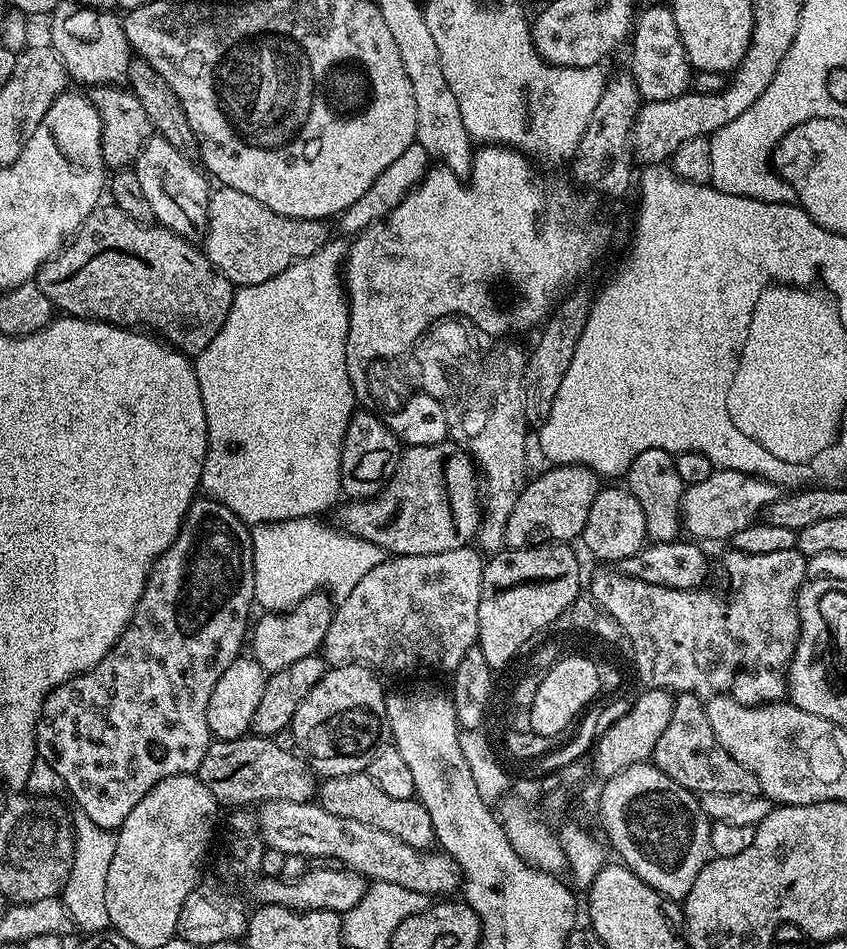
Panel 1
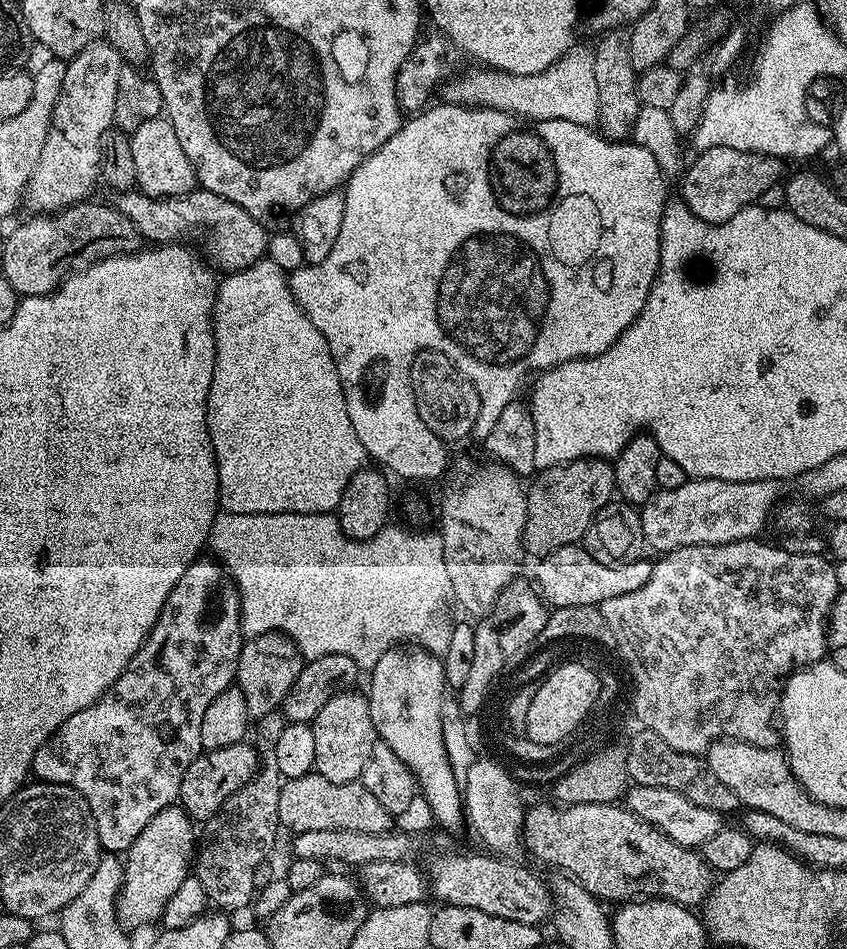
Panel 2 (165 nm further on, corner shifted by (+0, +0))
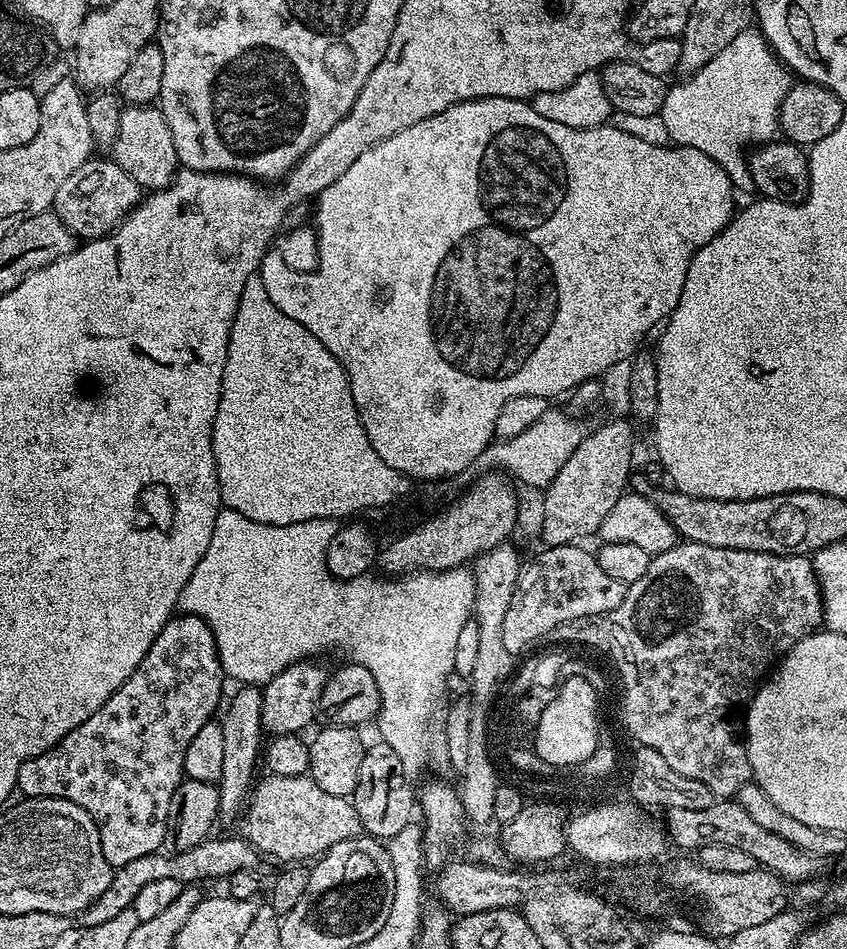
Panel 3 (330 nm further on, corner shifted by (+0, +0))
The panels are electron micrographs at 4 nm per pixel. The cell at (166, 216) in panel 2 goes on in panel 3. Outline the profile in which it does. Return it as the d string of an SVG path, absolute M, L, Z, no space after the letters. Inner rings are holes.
M93 158L78 166L78 170L74 170L74 174L62 182L56 195L56 217L77 238L85 241L96 240L113 232L142 199L140 184L134 182L134 178L130 178L130 174L126 174L126 170L122 170L115 159L107 159Z

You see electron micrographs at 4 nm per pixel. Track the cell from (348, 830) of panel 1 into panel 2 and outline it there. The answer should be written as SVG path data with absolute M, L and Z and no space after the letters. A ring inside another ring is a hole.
M440 854L436 861L429 868L426 868L426 875L430 881L430 892L433 897L437 896L440 902L444 904L453 904L454 906L470 906L474 910L486 910L486 914L494 914L498 918L506 918L510 922L526 922L527 924L543 925L543 920L553 915L554 912L554 897L547 883L543 884L534 873L528 868L523 868L520 864L515 864L514 861L508 860L512 858L501 858L496 854L483 854L484 856L444 856L448 854Z

